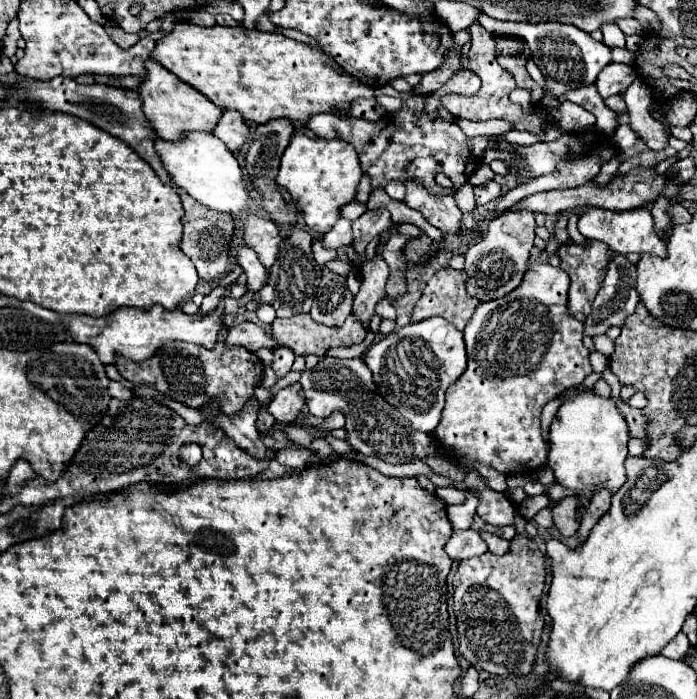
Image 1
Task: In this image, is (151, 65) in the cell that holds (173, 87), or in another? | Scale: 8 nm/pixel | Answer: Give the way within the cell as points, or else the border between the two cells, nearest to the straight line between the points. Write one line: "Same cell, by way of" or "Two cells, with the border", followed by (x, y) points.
Same cell, by way of (161, 76)

